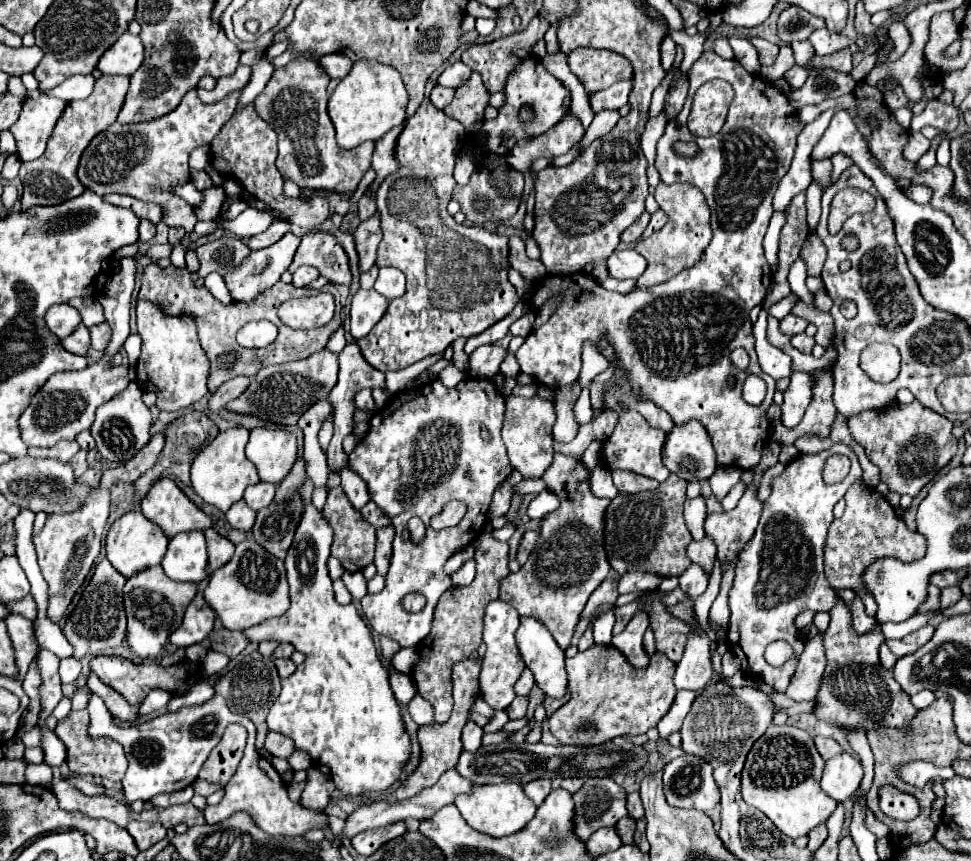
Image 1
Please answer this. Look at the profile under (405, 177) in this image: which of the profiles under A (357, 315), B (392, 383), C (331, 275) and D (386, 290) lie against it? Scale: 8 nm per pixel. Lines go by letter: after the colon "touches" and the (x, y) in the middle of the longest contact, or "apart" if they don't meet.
A: touches (376, 323)
B: touches (414, 362)
C: apart
D: touches (404, 279)

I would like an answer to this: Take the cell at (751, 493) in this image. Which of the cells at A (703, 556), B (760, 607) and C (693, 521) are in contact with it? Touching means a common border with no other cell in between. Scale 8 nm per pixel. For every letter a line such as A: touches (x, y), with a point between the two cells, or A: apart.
A: touches (714, 542)
B: touches (735, 564)
C: touches (704, 523)

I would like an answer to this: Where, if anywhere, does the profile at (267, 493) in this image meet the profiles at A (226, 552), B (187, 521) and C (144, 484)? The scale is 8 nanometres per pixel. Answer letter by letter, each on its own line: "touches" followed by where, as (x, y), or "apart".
A: apart
B: apart
C: apart

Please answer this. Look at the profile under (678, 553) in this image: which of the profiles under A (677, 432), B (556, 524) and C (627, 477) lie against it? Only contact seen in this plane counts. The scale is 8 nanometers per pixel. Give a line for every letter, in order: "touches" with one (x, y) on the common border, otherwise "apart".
A: touches (680, 477)
B: touches (604, 536)
C: touches (639, 491)

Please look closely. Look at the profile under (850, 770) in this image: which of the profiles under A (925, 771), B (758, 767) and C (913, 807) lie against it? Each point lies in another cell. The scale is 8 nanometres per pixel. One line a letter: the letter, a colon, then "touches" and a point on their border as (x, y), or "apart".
A: apart
B: touches (821, 786)
C: apart

